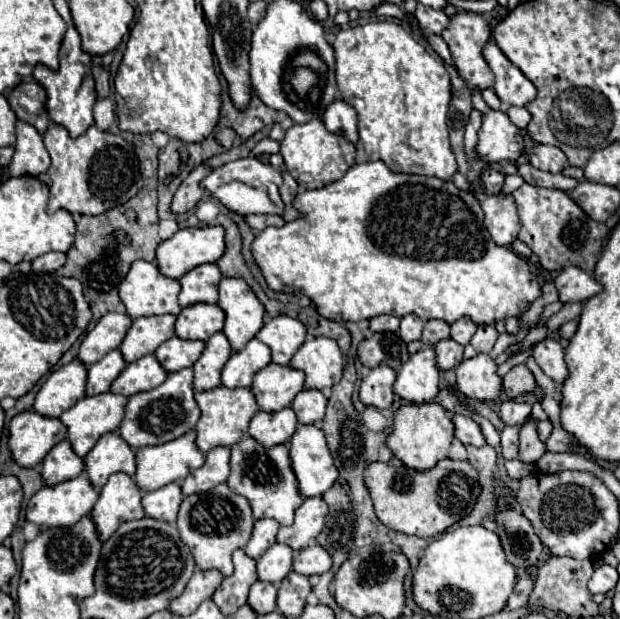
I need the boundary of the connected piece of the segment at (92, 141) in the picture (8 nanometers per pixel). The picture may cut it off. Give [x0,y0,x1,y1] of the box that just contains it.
[43,123,141,215]

